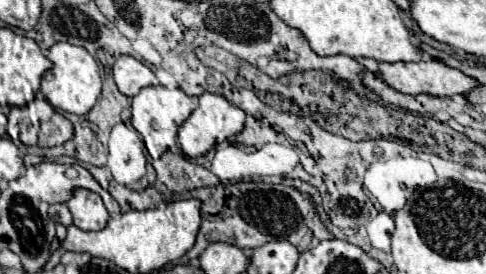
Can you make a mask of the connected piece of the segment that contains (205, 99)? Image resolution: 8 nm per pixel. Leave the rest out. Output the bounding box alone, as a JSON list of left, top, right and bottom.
[177,92,245,158]

